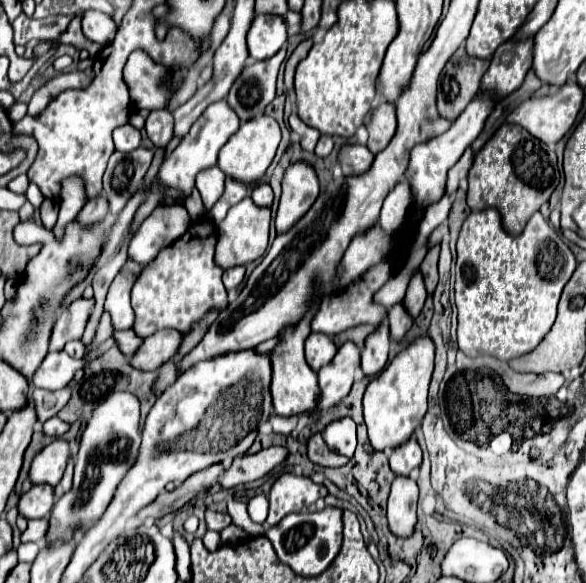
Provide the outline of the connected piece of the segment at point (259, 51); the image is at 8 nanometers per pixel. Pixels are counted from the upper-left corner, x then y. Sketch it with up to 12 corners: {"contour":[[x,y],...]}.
{"contour":[[283,17],[253,19],[249,55],[273,57],[287,41]]}

